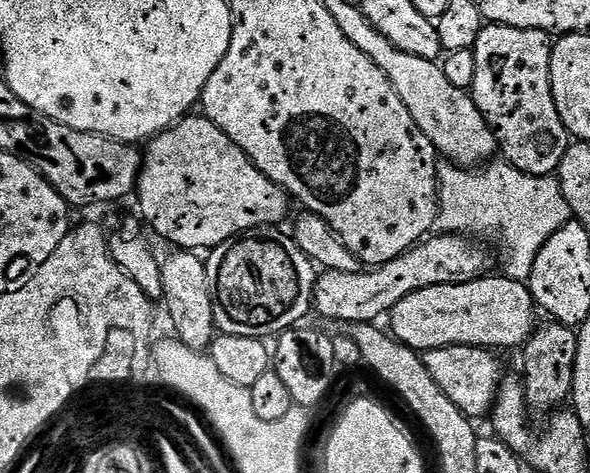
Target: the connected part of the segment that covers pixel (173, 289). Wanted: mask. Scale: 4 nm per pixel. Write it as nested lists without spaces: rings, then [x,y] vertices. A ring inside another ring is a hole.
[[[170,251],[161,262],[163,277],[162,301],[166,313],[174,324],[177,340],[184,342],[189,349],[209,350],[216,336],[214,324],[214,292],[210,289],[210,280],[205,260],[194,251]]]

